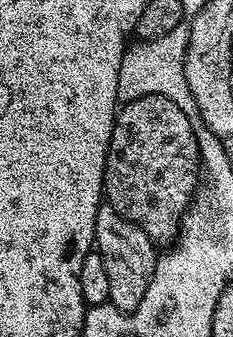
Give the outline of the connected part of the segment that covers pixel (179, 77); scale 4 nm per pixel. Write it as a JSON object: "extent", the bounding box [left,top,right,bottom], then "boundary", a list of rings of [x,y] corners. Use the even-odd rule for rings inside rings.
{"extent":[117,23,197,117],"boundary":[[[184,23],[175,26],[162,36],[156,36],[154,40],[144,41],[142,48],[126,47],[123,58],[119,62],[119,86],[117,87],[117,99],[121,102],[138,100],[144,96],[162,96],[171,98],[183,114],[192,117],[197,110],[197,103],[193,101],[193,95],[185,77],[185,55],[189,45],[189,30]]]}

